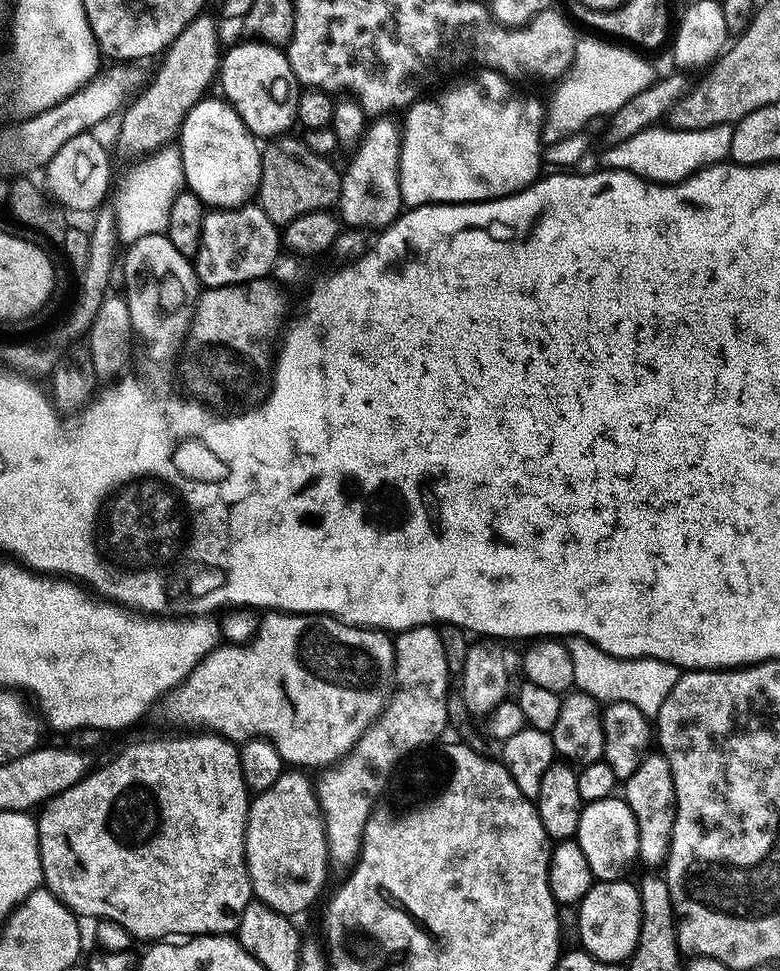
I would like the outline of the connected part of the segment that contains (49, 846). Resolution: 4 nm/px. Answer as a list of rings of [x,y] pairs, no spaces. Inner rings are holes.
[[[176,736],[173,740],[140,740],[137,744],[128,744],[109,764],[94,769],[89,776],[81,775],[76,784],[63,789],[59,795],[49,799],[39,809],[40,865],[44,871],[43,883],[55,896],[59,896],[67,908],[81,917],[92,916],[91,918],[118,922],[137,941],[160,942],[165,938],[191,938],[215,933],[216,923],[220,920],[220,911],[223,908],[229,908],[233,914],[239,914],[247,904],[253,903],[248,863],[244,860],[250,789],[244,783],[240,748],[231,740],[204,739],[208,740],[191,740],[188,736]]]

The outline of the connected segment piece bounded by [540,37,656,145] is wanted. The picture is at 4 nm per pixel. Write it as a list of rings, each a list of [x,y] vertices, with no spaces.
[[[584,37],[577,39],[572,64],[559,81],[556,86],[558,88],[545,109],[545,122],[540,131],[541,141],[545,145],[583,131],[586,128],[586,118],[611,115],[634,98],[634,95],[655,83],[656,73],[654,74],[649,62],[641,57],[641,53],[625,45],[605,41]]]

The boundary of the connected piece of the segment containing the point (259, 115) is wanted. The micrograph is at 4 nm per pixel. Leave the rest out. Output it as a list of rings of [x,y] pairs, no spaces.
[[[251,38],[245,41],[245,44],[236,44],[229,52],[227,49],[223,53],[218,73],[218,88],[220,84],[224,91],[221,92],[223,99],[228,101],[253,136],[276,136],[294,124],[294,104],[290,99],[293,92],[288,85],[288,80],[293,79],[292,67],[288,64],[287,55],[277,45]]]

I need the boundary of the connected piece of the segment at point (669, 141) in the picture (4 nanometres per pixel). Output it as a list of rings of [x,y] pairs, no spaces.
[[[722,124],[708,129],[673,130],[668,126],[653,126],[634,134],[629,140],[613,143],[601,154],[601,165],[623,172],[632,172],[654,184],[677,184],[680,180],[710,164],[727,161],[730,156],[733,125]]]

